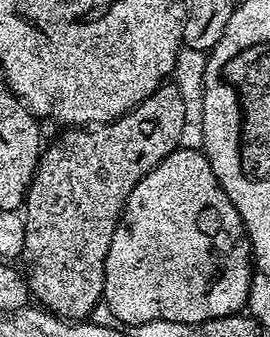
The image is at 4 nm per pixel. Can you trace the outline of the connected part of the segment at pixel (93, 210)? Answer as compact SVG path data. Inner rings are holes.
M168 81L162 84L154 91L144 103L139 103L127 115L122 115L120 119L114 119L112 123L92 126L90 129L67 129L64 135L59 135L51 144L42 148L39 157L39 167L35 171L35 176L31 182L31 188L27 190L27 202L25 204L25 249L23 250L22 262L27 262L25 266L25 278L29 284L29 291L32 296L35 295L40 304L53 315L58 315L61 319L70 319L72 321L83 321L88 318L87 315L95 306L100 306L103 297L103 286L105 285L105 257L109 257L109 245L113 245L113 233L119 224L119 218L123 215L125 205L129 201L129 193L137 189L137 185L169 153L173 153L179 147L181 141L181 129L185 126L185 101L181 101L181 93L175 88L174 82Z

